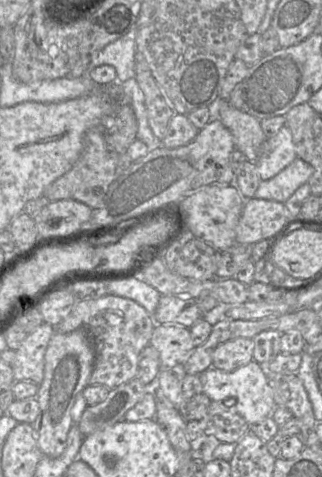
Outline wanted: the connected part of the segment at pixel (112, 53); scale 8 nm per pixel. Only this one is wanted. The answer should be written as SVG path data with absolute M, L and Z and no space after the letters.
M135 23L124 36L94 53L91 57L90 68L104 64L113 66L119 83L134 78L137 32L138 28Z

